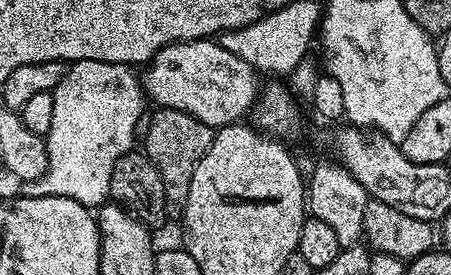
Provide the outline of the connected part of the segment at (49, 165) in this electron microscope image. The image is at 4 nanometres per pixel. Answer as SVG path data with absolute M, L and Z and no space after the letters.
M80 60L65 67L62 79L52 91L52 128L46 135L46 168L37 179L38 194L68 196L80 204L97 208L110 198L112 168L122 154L135 149L136 120L147 109L148 99L143 83L130 66L104 60Z

